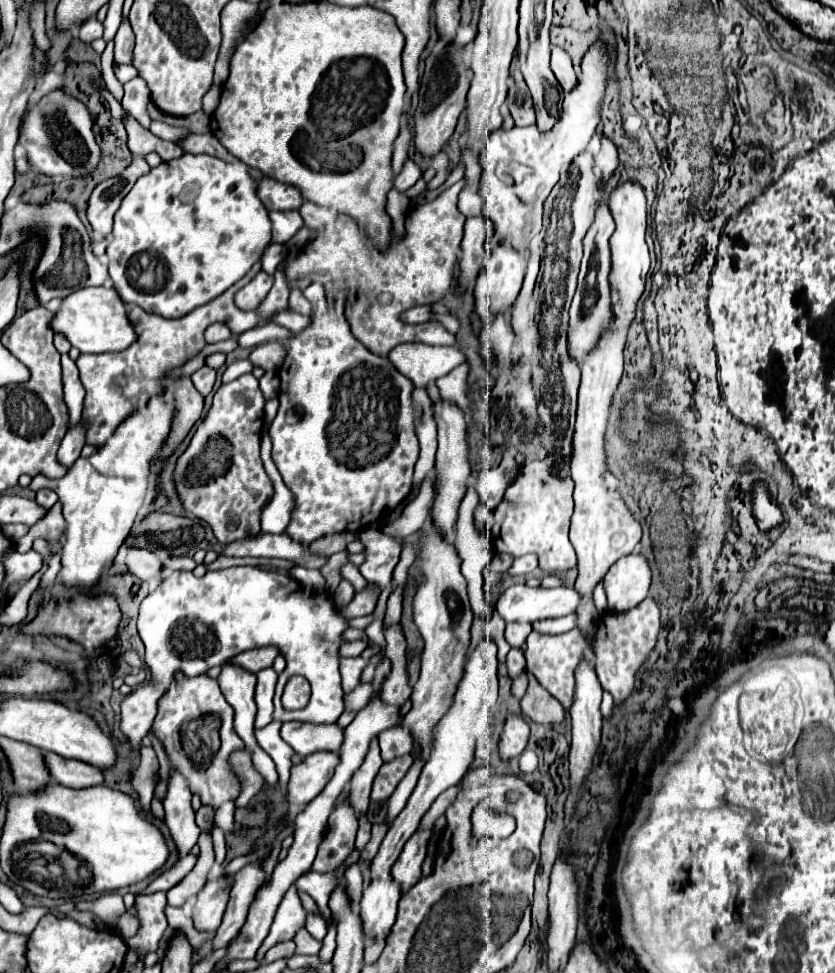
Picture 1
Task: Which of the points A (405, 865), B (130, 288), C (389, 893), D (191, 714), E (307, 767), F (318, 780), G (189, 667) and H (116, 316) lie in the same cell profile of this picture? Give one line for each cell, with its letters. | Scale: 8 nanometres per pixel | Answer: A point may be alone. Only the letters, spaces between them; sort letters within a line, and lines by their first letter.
A
B
C
D
E F
G
H

